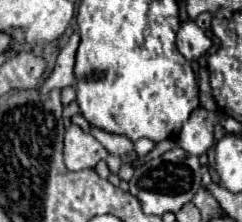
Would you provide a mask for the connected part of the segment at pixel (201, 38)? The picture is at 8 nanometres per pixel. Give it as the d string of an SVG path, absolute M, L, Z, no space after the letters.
M188 20L180 26L178 34L176 34L176 46L178 52L182 52L182 56L186 56L186 60L198 60L210 46L212 40L196 26L196 22Z

